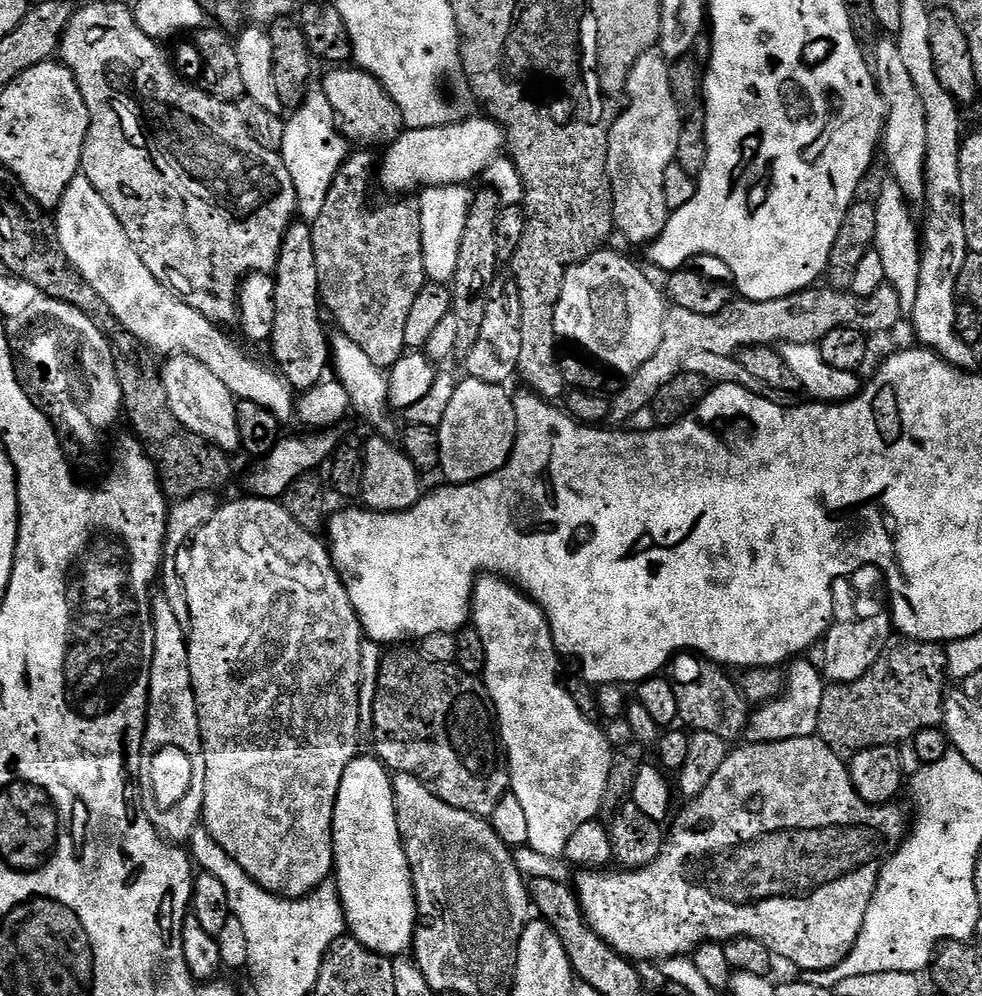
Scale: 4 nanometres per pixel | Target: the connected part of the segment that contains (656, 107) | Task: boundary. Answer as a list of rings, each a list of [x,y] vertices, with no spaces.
[[[659,51],[644,52],[631,68],[625,91],[627,104],[608,132],[607,166],[613,227],[632,244],[650,244],[662,234],[670,211],[664,196],[664,176],[672,163],[682,116],[670,89],[669,63]]]

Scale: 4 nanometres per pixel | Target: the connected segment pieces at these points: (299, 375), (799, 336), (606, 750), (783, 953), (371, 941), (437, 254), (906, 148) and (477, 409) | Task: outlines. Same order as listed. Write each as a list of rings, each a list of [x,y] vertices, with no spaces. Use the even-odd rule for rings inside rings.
[[[294,222],[284,235],[273,277],[270,340],[279,373],[288,386],[298,392],[311,389],[325,377],[326,338],[324,342],[319,311],[321,312],[314,232],[309,223]]]
[[[813,286],[803,292],[795,292],[786,298],[774,298],[766,302],[736,298],[729,307],[716,314],[694,314],[691,310],[669,307],[662,318],[662,342],[658,350],[644,365],[627,377],[628,385],[610,400],[610,420],[613,425],[624,426],[631,416],[651,405],[656,392],[670,378],[681,371],[686,354],[694,350],[706,350],[710,354],[730,356],[741,348],[756,344],[779,346],[784,343],[808,343],[819,345],[830,330],[856,328],[859,332],[888,332],[902,319],[899,296],[892,287],[883,286],[872,296],[860,299],[851,290],[840,291],[827,286]]]
[[[481,575],[471,589],[470,624],[485,648],[482,687],[494,709],[503,755],[504,752],[508,755],[506,772],[508,768],[511,795],[518,798],[526,816],[527,847],[538,854],[563,857],[574,830],[600,816],[600,803],[612,772],[614,749],[607,735],[584,717],[575,698],[566,694],[556,681],[556,643],[552,641],[548,619],[534,600],[503,576]]]
[[[807,736],[806,738],[794,738],[786,742],[770,742],[769,744],[750,744],[745,743],[744,748],[733,747],[729,751],[727,758],[722,762],[722,766],[718,766],[716,773],[708,779],[708,783],[704,785],[699,794],[691,797],[687,801],[688,804],[676,816],[676,821],[672,824],[672,829],[667,829],[666,839],[660,848],[660,853],[652,862],[644,868],[637,868],[635,870],[615,870],[616,872],[608,872],[609,870],[584,870],[581,871],[580,877],[577,878],[576,884],[574,883],[574,891],[580,902],[580,910],[584,914],[584,920],[587,924],[594,929],[599,936],[609,944],[617,954],[624,957],[625,960],[633,962],[641,962],[640,960],[656,960],[655,962],[663,962],[669,960],[671,956],[688,956],[689,953],[695,949],[696,945],[705,942],[727,942],[730,940],[737,940],[739,936],[746,938],[754,938],[758,942],[762,942],[762,946],[766,946],[772,951],[773,957],[784,960],[789,960],[796,968],[801,968],[804,974],[809,972],[829,972],[834,966],[838,966],[845,958],[848,957],[848,951],[854,946],[854,942],[858,938],[858,934],[862,930],[862,922],[866,918],[866,910],[872,901],[872,895],[876,889],[876,883],[880,877],[880,870],[884,866],[884,861],[896,851],[904,842],[906,835],[906,816],[904,820],[904,812],[900,808],[895,808],[895,803],[889,802],[887,804],[867,804],[863,798],[857,794],[855,788],[852,787],[852,778],[850,775],[850,768],[847,763],[844,764],[839,760],[837,753],[829,748],[823,740],[816,736]]]
[[[357,755],[355,760],[349,762],[342,774],[342,780],[336,794],[334,814],[332,815],[332,859],[334,861],[334,883],[336,891],[340,893],[340,904],[344,907],[347,931],[351,933],[358,943],[362,946],[366,946],[369,952],[376,952],[379,956],[389,958],[403,957],[405,953],[407,953],[404,951],[406,951],[407,948],[409,951],[414,944],[416,921],[418,919],[416,893],[412,890],[412,868],[408,865],[408,859],[404,853],[404,844],[400,840],[400,827],[398,826],[398,818],[396,817],[396,795],[392,789],[392,776],[390,775],[389,769],[385,768],[375,755]]]
[[[448,185],[423,189],[417,197],[422,225],[423,270],[429,283],[445,285],[457,277],[458,254],[471,204],[472,192],[465,185]]]
[[[903,70],[896,72],[875,73],[876,83],[884,94],[886,119],[882,137],[882,156],[888,159],[892,167],[892,176],[896,179],[895,187],[904,195],[905,201],[923,201],[924,195],[924,160],[927,158],[926,113],[923,110],[922,97]]]
[[[471,378],[457,383],[445,416],[438,427],[440,439],[440,462],[438,472],[449,484],[473,484],[483,476],[494,474],[508,463],[516,445],[516,411],[512,405],[513,397],[508,396],[509,389],[502,384],[491,384]]]

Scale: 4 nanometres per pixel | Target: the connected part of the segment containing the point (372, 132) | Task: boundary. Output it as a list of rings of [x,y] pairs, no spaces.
[[[340,66],[329,72],[332,73],[322,81],[322,87],[345,140],[356,146],[387,146],[400,137],[400,108],[369,72],[362,72],[355,66]]]

